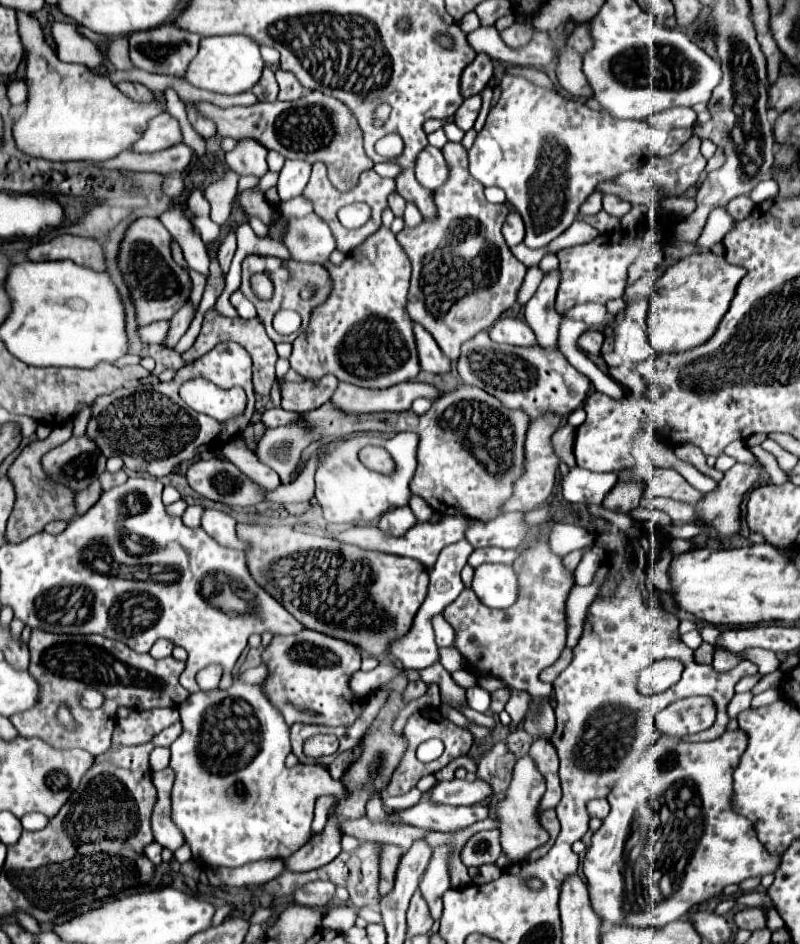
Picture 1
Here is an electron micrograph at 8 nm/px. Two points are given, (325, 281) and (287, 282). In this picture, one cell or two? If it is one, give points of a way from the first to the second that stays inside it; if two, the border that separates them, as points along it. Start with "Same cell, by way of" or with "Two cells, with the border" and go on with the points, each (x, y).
Same cell, by way of (306, 275)

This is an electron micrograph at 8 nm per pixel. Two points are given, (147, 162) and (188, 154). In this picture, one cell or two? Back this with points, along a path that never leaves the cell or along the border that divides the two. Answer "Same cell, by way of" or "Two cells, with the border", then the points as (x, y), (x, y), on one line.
Same cell, by way of (171, 165)

